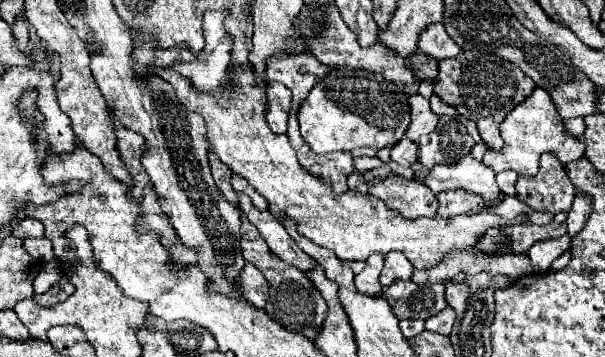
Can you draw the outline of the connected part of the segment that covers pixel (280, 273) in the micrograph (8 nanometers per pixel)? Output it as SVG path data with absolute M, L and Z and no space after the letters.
M240 212L242 218L242 256L246 262L252 262L266 278L266 282L270 284L270 292L268 292L268 304L266 304L266 314L276 320L282 328L290 330L290 332L300 332L306 338L314 340L318 336L318 332L322 330L324 318L326 318L326 302L320 296L320 292L316 290L316 286L308 280L308 276L298 270L296 266L280 260L268 246L266 240L262 238L262 234L246 220L246 216Z

